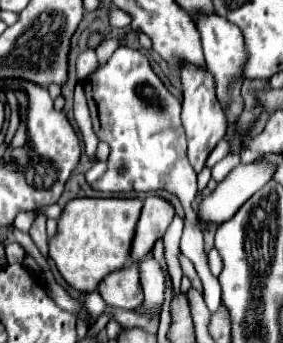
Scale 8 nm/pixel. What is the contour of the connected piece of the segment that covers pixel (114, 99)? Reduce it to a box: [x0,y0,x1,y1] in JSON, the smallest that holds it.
[84,47,220,313]

